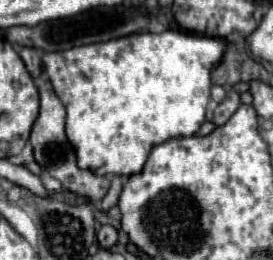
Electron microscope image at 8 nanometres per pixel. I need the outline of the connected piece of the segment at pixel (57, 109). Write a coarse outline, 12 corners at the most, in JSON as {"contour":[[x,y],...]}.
{"contour":[[44,80],[30,140],[34,160],[92,202],[110,176],[76,166],[64,132],[64,104]]}

